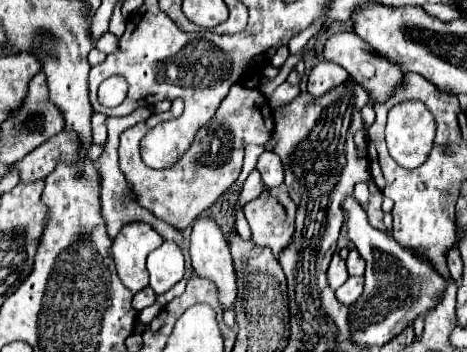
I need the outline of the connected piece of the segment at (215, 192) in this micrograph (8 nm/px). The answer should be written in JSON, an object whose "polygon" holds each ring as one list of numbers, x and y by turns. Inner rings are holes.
{"polygon":[[240,83,232,85,226,99,218,107,216,115,210,119,210,123,198,131,192,147,186,151,186,155,176,163,176,167,170,169,150,169,144,165,138,145,140,139,158,123,180,117,184,109,182,99,174,99,170,111,166,113,154,113,144,123,138,123,136,127,126,129,120,135,120,169,124,171,132,193,138,197,140,205,150,209,158,219,170,223,176,229,186,229,204,209,208,209,222,193,232,185,240,171,242,171,242,159,244,159,244,145,256,143,266,145,272,131,274,131,274,113,268,105,268,99,258,89,246,89]]}

